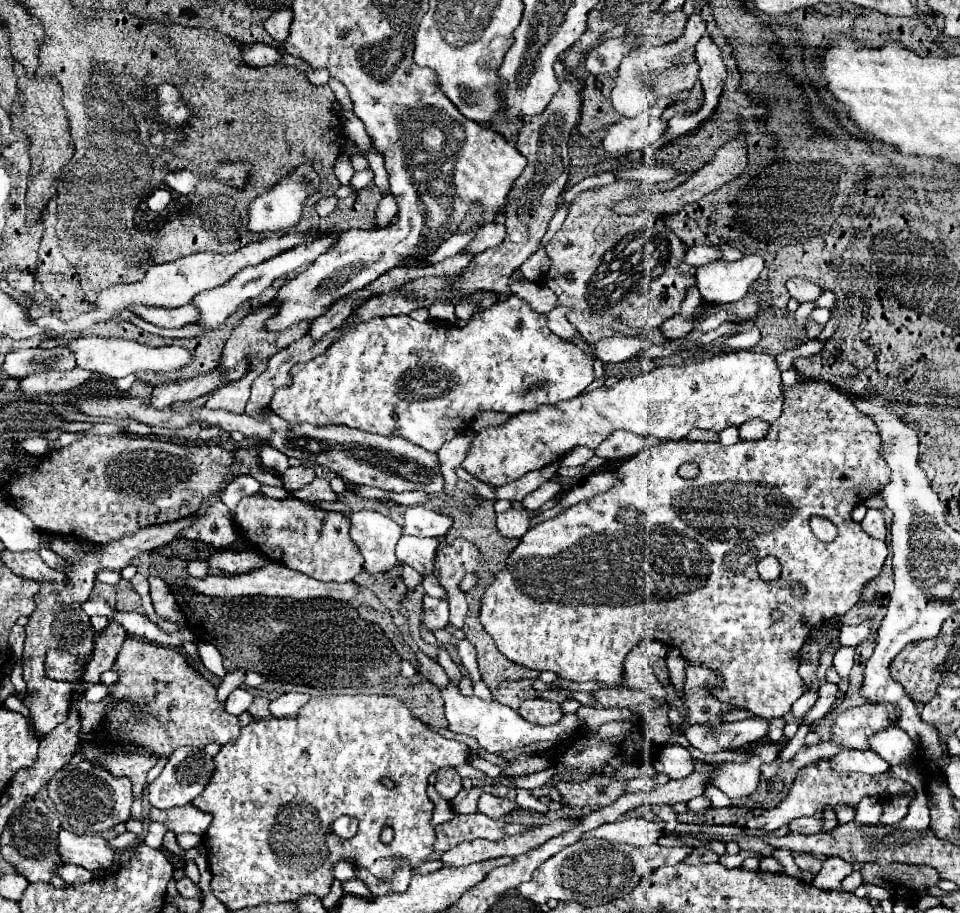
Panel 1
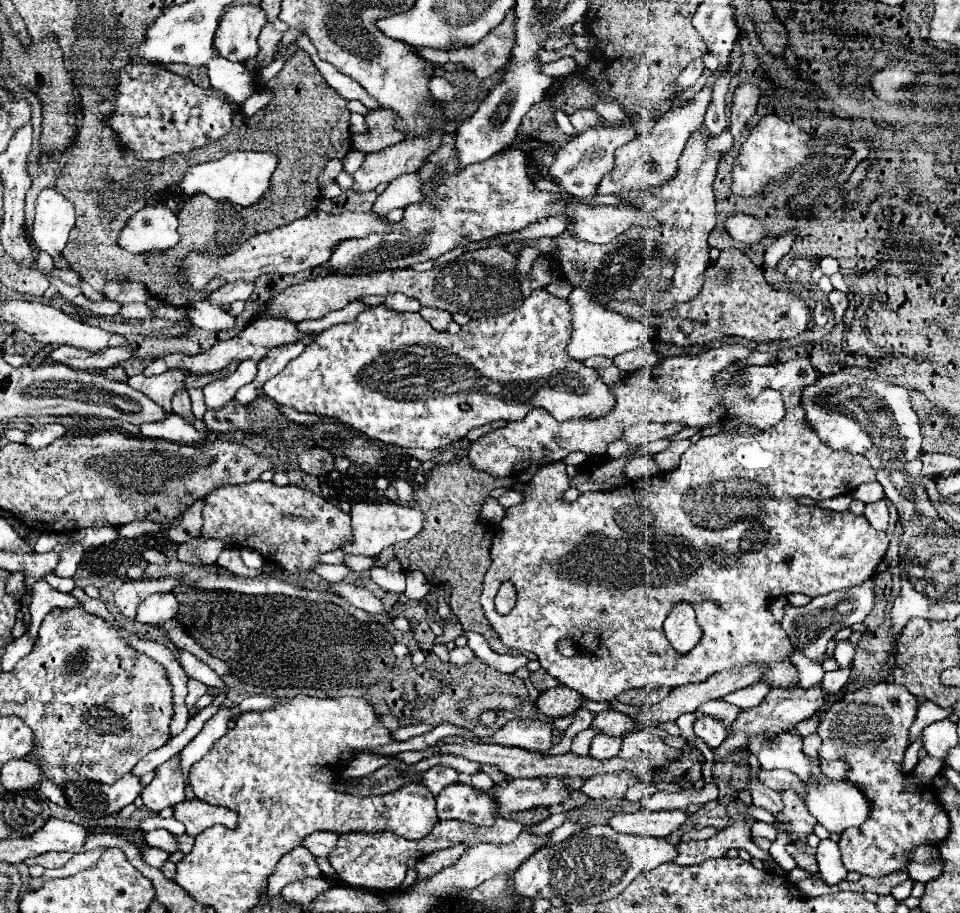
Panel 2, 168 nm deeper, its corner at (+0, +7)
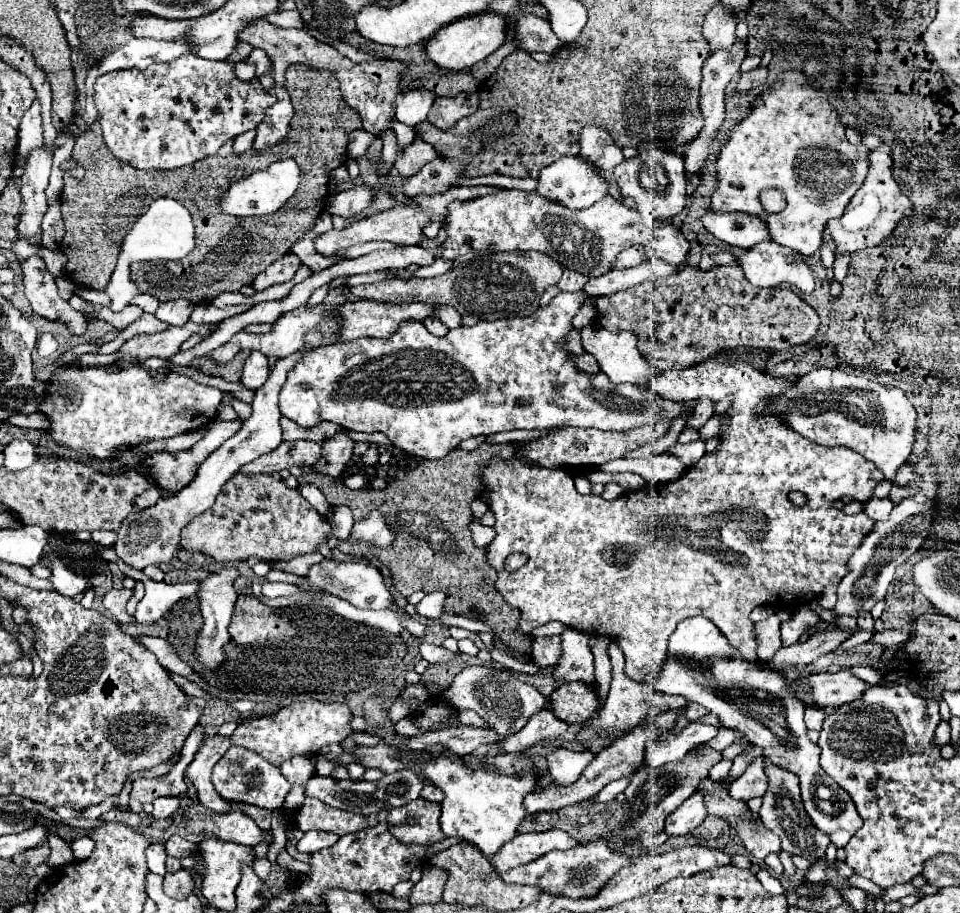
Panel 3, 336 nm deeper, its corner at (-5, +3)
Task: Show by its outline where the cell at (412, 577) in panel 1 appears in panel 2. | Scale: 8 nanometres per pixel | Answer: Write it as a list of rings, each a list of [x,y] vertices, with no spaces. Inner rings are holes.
[[[408,571],[406,573],[406,591],[404,591],[404,595],[410,601],[424,599],[426,593],[428,593],[428,589],[430,589],[430,585],[428,585],[424,573],[420,573],[420,571]]]

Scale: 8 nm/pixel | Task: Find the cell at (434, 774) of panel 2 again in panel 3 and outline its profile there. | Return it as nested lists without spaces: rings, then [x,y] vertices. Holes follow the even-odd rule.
[[[427,783],[427,785],[423,787],[421,797],[427,799],[427,801],[435,801],[435,803],[441,803],[441,801],[443,801],[443,793],[441,793],[441,789],[437,789],[437,787],[431,785],[431,783]]]

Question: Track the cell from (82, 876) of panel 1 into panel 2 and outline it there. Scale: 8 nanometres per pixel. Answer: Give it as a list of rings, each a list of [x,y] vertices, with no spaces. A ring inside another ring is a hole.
[[[64,851],[64,853],[44,853],[40,857],[26,859],[24,863],[26,865],[42,865],[44,869],[58,869],[58,867],[64,867],[70,861],[70,857],[72,857],[70,851]]]

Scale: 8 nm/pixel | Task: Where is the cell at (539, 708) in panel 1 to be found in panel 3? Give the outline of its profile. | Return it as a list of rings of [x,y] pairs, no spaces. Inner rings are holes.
[[[565,683],[551,695],[551,709],[565,723],[587,723],[599,711],[599,697],[593,687],[583,683]]]

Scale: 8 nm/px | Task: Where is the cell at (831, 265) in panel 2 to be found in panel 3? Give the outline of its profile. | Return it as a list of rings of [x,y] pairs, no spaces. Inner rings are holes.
[[[881,145],[877,149],[873,149],[869,153],[869,175],[863,183],[863,187],[853,195],[851,203],[847,205],[845,213],[841,217],[835,217],[827,223],[827,231],[825,237],[833,239],[837,243],[837,253],[853,253],[865,247],[875,247],[881,245],[883,241],[893,237],[895,227],[899,225],[901,219],[911,217],[913,215],[913,203],[909,201],[909,197],[905,197],[891,173],[891,147],[889,145]]]

